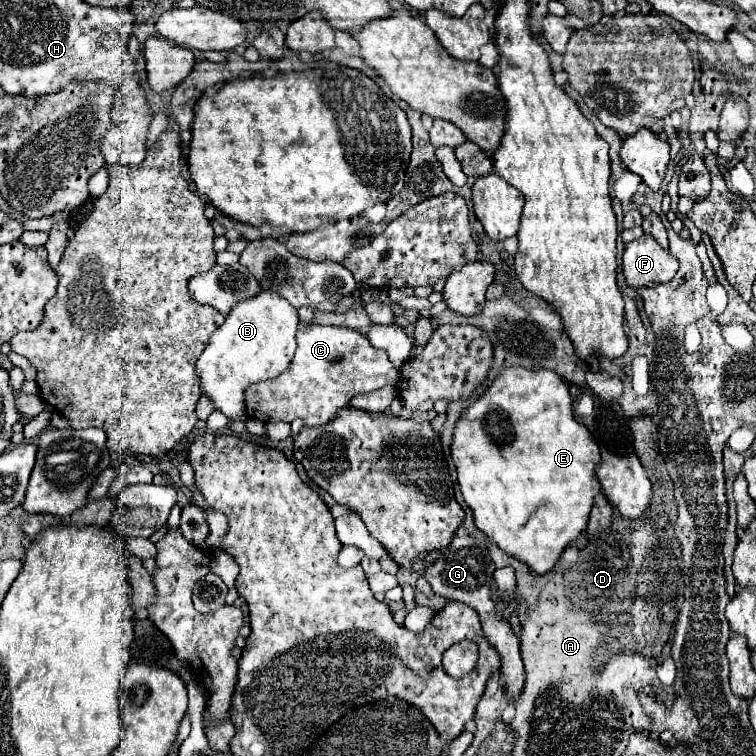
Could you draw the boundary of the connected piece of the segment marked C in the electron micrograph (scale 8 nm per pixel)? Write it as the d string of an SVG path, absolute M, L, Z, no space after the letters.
M299 325L297 351L289 369L245 391L247 417L261 423L291 423L293 419L303 419L307 427L327 425L339 409L349 405L351 397L377 391L399 378L400 370L389 361L387 353L371 347L365 335L347 327Z

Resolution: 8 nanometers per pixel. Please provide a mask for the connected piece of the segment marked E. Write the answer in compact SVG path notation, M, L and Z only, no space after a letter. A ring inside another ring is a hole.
M503 369L493 385L457 421L451 457L457 467L463 499L473 509L477 529L495 541L503 553L527 563L537 575L551 571L565 547L587 529L593 499L601 493L595 473L595 467L601 463L599 447L589 429L575 419L569 385L549 369Z

